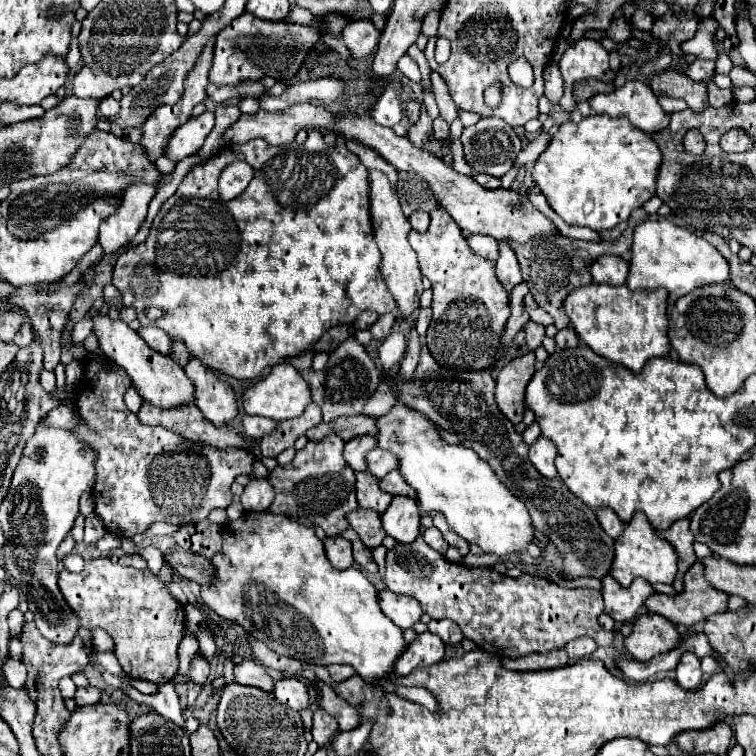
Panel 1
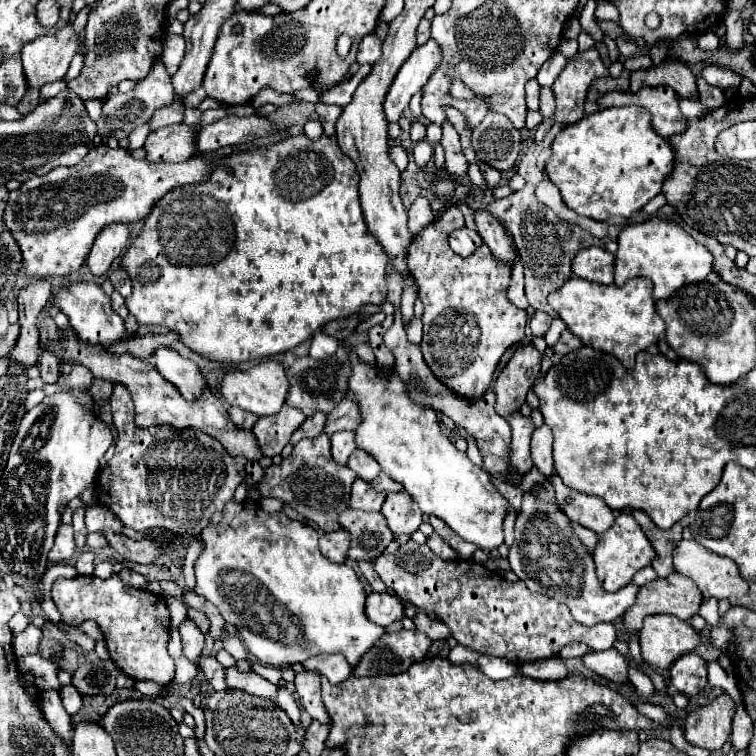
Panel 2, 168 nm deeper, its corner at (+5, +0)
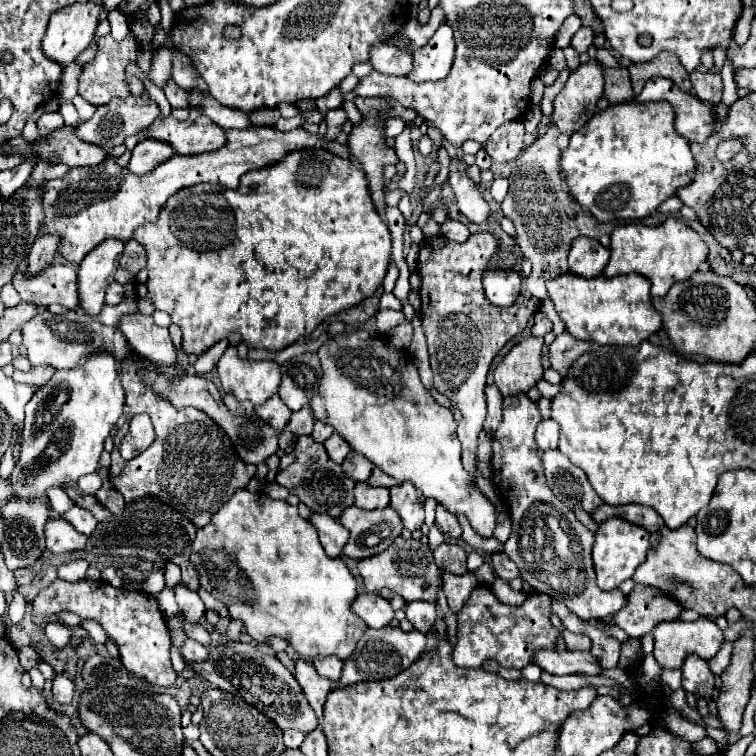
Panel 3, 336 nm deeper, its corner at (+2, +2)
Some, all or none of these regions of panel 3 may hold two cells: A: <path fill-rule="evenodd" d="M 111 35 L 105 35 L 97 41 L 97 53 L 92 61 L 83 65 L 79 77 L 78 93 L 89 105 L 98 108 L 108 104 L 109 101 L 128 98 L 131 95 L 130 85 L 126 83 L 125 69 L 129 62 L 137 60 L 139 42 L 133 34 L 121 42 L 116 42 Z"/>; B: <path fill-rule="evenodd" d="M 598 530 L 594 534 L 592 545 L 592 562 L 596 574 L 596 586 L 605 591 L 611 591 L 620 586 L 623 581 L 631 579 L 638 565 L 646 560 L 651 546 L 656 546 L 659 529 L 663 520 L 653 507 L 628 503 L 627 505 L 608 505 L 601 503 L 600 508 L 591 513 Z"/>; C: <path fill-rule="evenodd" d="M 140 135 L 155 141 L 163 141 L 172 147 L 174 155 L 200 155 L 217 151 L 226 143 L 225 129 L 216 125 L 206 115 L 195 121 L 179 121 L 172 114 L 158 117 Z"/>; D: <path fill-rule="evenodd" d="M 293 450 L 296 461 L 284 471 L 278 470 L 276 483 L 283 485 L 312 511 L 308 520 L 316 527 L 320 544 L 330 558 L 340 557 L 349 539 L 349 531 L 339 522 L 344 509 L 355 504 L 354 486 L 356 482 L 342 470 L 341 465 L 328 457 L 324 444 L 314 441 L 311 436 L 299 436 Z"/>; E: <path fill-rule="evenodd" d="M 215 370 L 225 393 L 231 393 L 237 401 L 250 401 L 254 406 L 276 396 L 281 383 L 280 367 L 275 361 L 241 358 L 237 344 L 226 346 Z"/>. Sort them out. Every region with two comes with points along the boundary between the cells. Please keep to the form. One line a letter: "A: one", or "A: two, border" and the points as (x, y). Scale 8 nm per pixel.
A: one
B: two, border (599, 524), (610, 516), (638, 524), (649, 534), (648, 540), (651, 545)
C: one
D: two, border (312, 512), (329, 514), (338, 520)
E: one

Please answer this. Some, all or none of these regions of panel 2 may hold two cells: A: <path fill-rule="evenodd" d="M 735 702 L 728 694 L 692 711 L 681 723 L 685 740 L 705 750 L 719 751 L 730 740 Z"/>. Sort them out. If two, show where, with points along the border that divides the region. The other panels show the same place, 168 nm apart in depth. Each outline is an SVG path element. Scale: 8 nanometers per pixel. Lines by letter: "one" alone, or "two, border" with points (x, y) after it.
A: one

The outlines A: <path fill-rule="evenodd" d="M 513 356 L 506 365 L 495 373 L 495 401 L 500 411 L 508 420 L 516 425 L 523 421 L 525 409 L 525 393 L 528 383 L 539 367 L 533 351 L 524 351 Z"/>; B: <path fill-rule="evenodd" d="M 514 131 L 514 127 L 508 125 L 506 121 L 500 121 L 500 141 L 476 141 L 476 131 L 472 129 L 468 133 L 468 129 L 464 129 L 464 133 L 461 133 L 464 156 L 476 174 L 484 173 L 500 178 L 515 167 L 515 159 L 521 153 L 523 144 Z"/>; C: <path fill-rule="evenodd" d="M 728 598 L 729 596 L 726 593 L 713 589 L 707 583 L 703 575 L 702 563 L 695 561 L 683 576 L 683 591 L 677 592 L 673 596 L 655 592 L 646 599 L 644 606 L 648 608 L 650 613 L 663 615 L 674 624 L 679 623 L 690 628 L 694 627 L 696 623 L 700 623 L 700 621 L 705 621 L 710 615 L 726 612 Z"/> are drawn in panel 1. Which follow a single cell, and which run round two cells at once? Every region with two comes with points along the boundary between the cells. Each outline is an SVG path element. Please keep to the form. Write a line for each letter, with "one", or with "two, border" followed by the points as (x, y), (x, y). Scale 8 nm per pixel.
A: one
B: one
C: one

